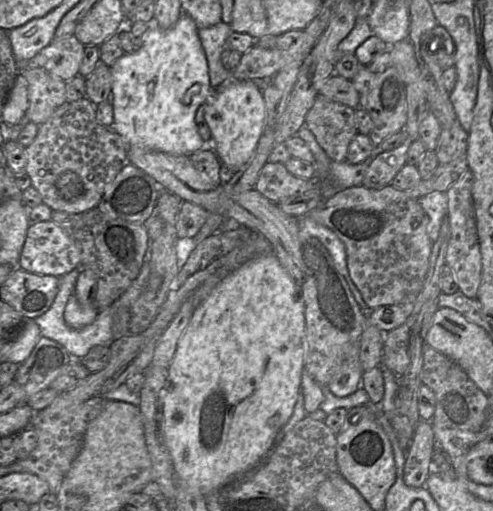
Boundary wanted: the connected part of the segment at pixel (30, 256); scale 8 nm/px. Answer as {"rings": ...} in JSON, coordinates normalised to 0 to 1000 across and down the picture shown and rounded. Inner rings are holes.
{"rings":[[[108,431],[63,436],[39,507],[39,524],[122,542],[164,519],[152,472]]]}

